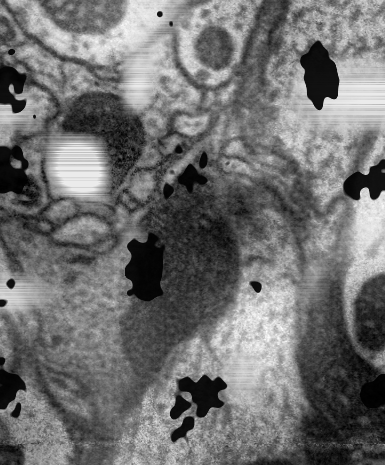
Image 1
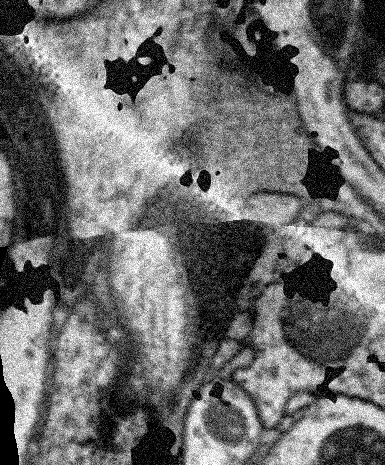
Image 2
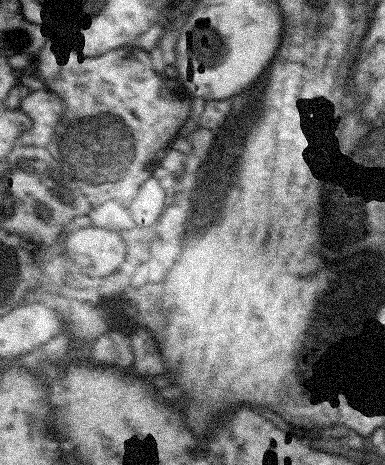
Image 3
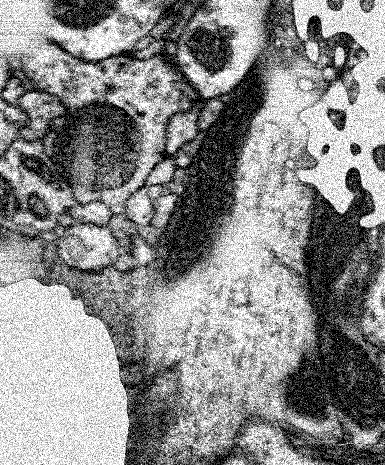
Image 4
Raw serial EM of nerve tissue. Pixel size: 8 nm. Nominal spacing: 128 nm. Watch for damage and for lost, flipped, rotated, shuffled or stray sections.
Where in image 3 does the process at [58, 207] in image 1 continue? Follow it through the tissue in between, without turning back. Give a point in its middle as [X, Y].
[111, 215]

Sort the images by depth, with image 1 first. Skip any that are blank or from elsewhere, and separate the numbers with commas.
1, 2, 4, 3

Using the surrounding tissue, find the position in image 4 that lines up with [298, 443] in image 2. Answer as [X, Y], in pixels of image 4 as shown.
[140, 21]

